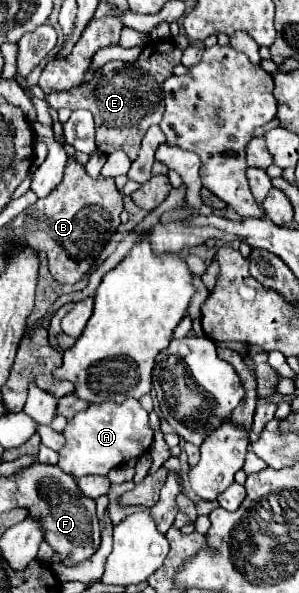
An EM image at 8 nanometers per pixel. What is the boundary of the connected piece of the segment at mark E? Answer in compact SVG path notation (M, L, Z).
M172 41L148 43L134 63L110 61L100 71L94 73L94 79L90 83L78 85L70 91L50 93L46 95L46 101L54 109L60 107L88 109L96 121L98 151L108 155L120 149L134 161L146 129L162 121L162 113L164 113L162 83L166 77L172 75L172 69L180 63L180 57L182 51Z

